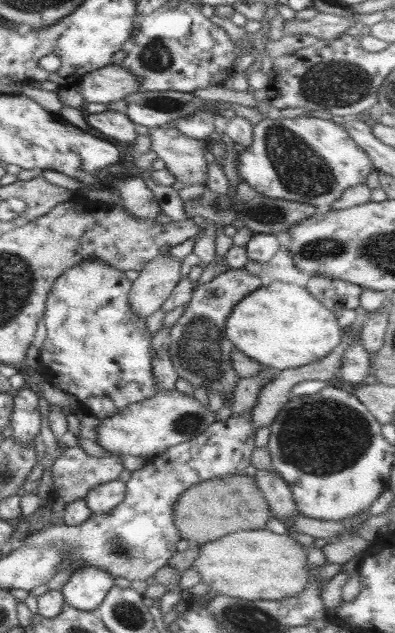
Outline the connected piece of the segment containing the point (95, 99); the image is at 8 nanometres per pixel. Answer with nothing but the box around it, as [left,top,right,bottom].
[76,63,140,103]

